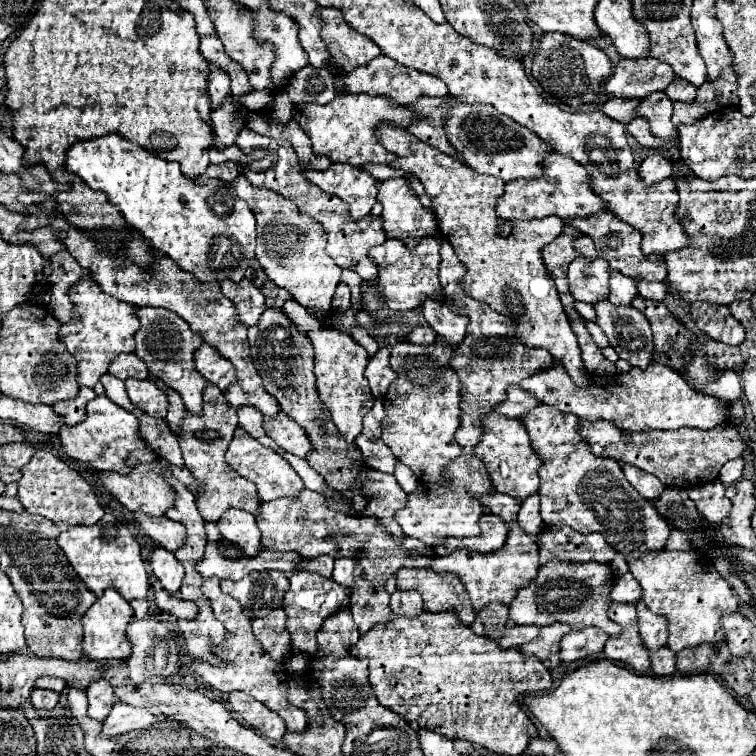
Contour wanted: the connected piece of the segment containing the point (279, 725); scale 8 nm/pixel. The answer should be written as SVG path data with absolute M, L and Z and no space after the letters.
M244 692L228 694L228 704L230 704L230 710L234 710L246 724L260 730L260 734L264 734L266 738L276 740L276 742L282 740L282 736L286 732L284 720L280 720L280 716L276 712L272 712L266 704L252 700Z

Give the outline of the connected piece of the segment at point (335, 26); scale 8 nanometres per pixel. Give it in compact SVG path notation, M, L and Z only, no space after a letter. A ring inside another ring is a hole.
M320 8L318 10L324 26L322 26L322 40L326 42L328 52L336 60L336 64L350 72L352 68L364 66L376 56L380 56L380 48L368 40L368 36L352 30L344 18L342 12L336 8Z

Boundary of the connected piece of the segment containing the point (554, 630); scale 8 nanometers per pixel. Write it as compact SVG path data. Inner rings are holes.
M552 624L552 626L544 626L540 628L536 640L528 642L528 644L522 644L518 650L522 654L528 654L528 656L536 656L538 660L548 660L550 656L558 654L558 648L560 648L560 638L564 634L568 634L572 628L568 628L568 624Z

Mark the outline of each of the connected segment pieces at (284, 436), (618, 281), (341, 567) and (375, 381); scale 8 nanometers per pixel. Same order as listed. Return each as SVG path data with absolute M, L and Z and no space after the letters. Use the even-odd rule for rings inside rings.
M280 410L280 416L276 416L276 418L264 416L264 430L276 444L280 444L284 450L288 450L300 458L304 458L312 450L312 444L306 436L304 428L300 428L282 410Z
M610 270L610 296L608 296L608 300L612 304L628 306L636 294L638 294L638 290L636 290L636 282L632 278L628 278L616 270Z
M340 558L334 562L334 574L332 578L338 584L344 584L348 588L348 600L350 600L350 592L352 592L352 570L354 570L354 558Z
M390 346L378 350L376 356L370 358L366 372L364 372L364 376L370 382L370 390L372 390L374 398L384 398L388 386L396 380L396 374L388 364L388 358L390 358L388 354L390 354Z

